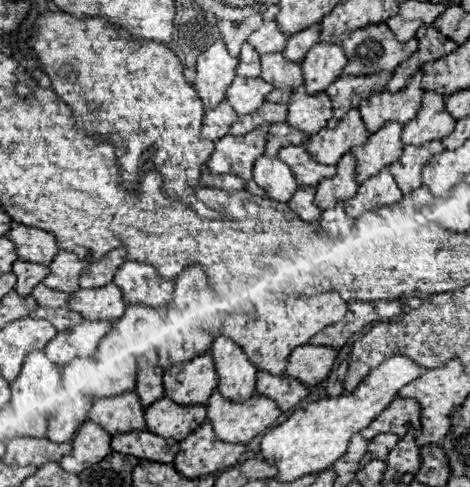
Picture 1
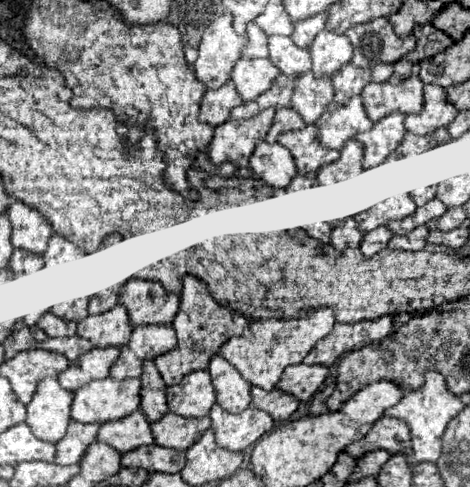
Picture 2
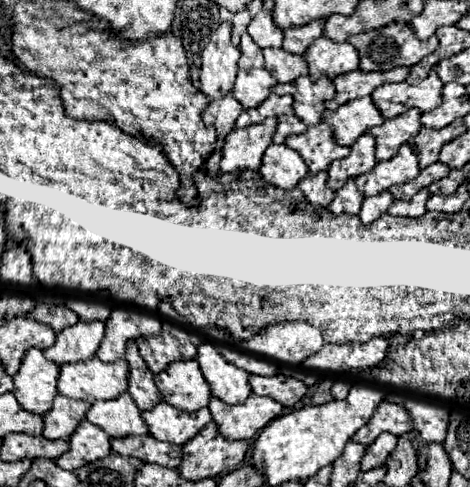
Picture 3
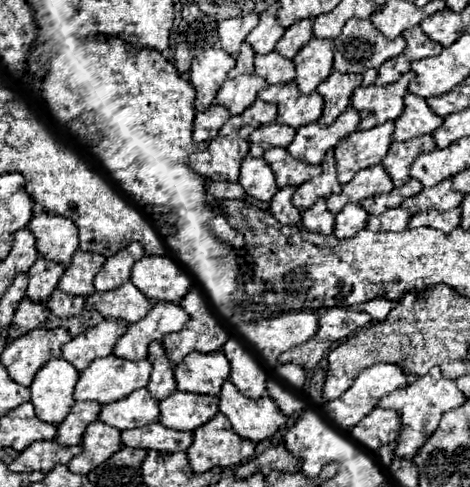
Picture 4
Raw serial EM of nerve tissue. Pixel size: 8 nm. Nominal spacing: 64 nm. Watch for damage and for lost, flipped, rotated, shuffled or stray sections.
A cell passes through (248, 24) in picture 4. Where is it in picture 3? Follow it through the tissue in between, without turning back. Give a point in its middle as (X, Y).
(240, 22)

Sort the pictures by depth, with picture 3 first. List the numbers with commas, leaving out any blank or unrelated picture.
3, 2, 1, 4

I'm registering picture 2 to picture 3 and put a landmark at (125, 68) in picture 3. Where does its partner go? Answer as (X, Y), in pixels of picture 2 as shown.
(122, 53)

